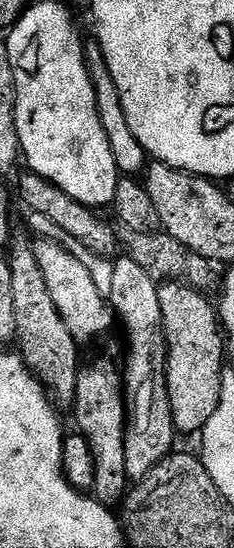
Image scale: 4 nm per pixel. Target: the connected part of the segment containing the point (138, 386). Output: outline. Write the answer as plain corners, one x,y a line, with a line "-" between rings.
117,257
112,260
111,289
107,298
119,320
119,327
125,330
125,339
129,342
129,352
123,362
123,386
125,389
125,452
127,453
127,473
130,480
136,481
147,477
151,469
159,465
174,450
173,414
169,404
169,394
165,384
165,330
163,329
163,309
159,309
158,280
152,279
135,261
128,257

